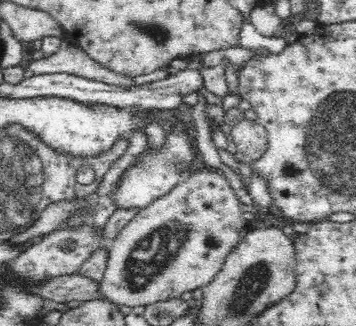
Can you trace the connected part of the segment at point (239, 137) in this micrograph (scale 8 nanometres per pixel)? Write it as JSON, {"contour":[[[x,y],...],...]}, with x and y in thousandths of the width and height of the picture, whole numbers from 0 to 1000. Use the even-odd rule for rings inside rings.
{"contour":[[[685,365],[654,380],[652,429],[694,494],[725,491],[750,457],[750,402],[719,371]]]}

